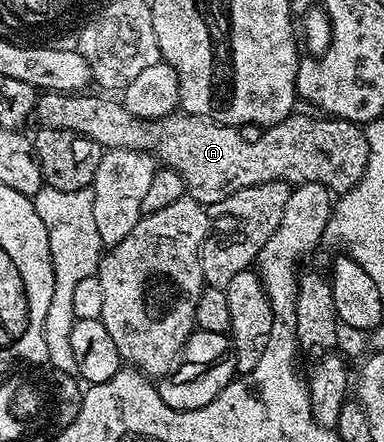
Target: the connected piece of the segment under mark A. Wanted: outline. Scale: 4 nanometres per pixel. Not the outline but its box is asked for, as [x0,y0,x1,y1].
[34,91,368,206]

